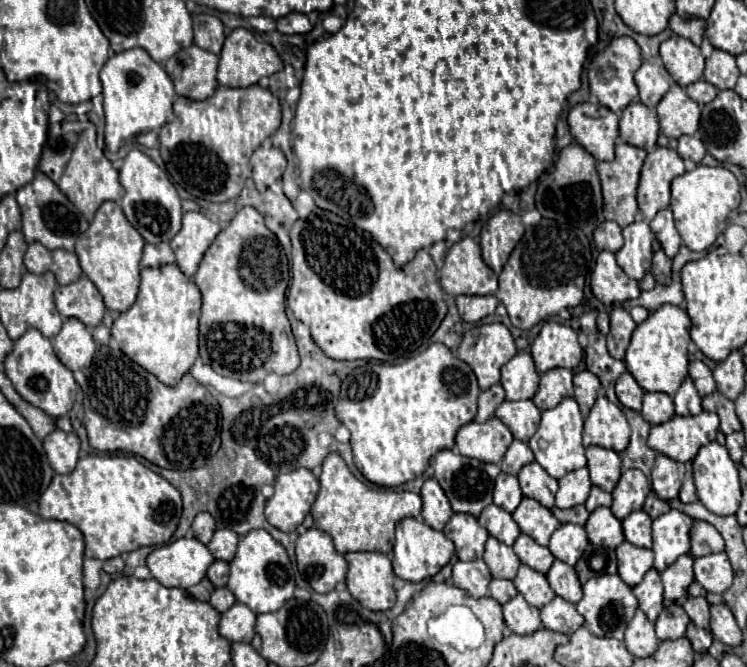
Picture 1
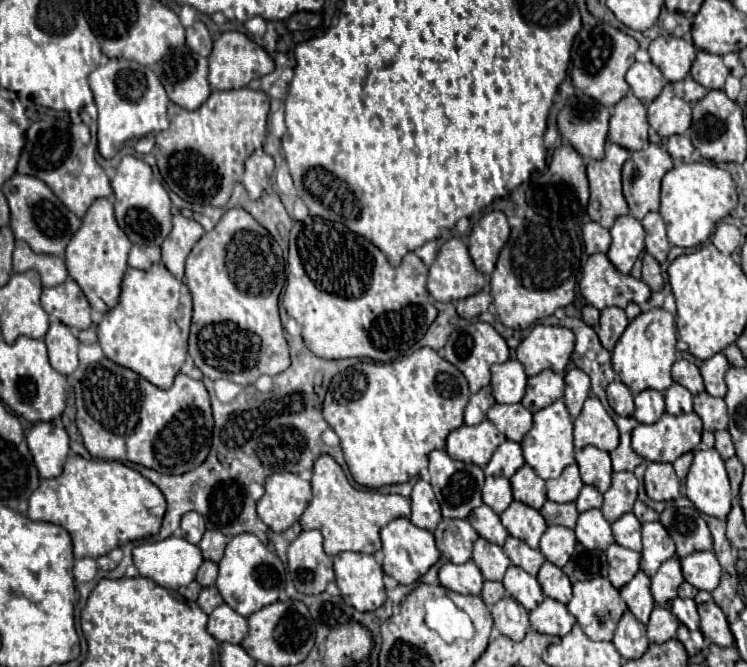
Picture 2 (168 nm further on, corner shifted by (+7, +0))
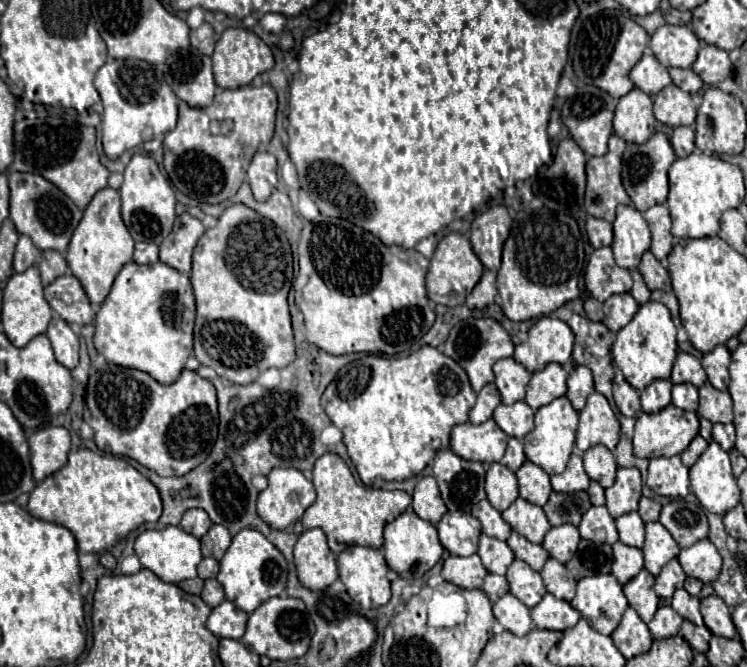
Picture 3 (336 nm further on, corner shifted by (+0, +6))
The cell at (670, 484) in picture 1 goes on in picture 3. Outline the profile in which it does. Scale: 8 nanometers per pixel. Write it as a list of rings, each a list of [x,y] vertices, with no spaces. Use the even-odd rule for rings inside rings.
[[[656,457],[650,459],[648,467],[648,487],[664,497],[686,497],[690,491],[688,467],[682,465],[680,457]]]

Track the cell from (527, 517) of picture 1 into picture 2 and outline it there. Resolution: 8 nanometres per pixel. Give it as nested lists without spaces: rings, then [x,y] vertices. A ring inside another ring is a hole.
[[[513,501],[501,515],[503,519],[503,525],[505,529],[525,541],[529,547],[537,549],[539,547],[539,537],[545,533],[547,525],[545,525],[545,519],[541,517],[541,513],[525,503],[519,503],[519,501]]]

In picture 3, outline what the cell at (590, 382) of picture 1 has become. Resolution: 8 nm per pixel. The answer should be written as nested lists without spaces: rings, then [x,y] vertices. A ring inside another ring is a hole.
[[[576,365],[568,377],[568,393],[566,397],[570,399],[572,407],[576,411],[582,411],[586,397],[594,391],[594,377],[592,371],[584,365]]]

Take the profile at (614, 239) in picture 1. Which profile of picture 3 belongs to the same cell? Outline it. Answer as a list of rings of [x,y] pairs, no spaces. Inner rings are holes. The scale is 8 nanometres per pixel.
[[[588,217],[588,221],[586,221],[586,233],[588,233],[588,239],[590,239],[590,243],[592,243],[594,249],[612,243],[612,225],[608,221],[604,221],[604,219]]]

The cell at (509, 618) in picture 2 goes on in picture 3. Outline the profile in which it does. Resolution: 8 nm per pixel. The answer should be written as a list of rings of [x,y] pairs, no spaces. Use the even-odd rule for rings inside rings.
[[[512,593],[494,603],[494,617],[504,625],[506,631],[512,631],[514,635],[526,635],[532,629],[530,609],[520,603]]]

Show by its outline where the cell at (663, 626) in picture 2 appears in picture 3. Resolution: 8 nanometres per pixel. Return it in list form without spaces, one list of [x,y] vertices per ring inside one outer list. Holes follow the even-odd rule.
[[[670,605],[658,607],[654,619],[648,623],[654,639],[666,639],[666,637],[676,635],[680,625],[682,625],[682,617]]]

